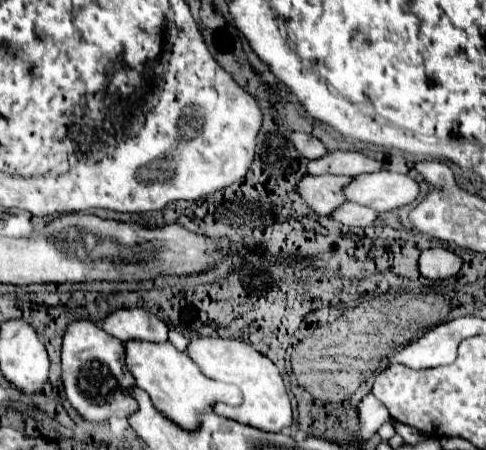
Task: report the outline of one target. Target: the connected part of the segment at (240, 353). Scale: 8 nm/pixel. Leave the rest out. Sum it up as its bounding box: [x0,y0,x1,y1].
[186,336,292,432]

